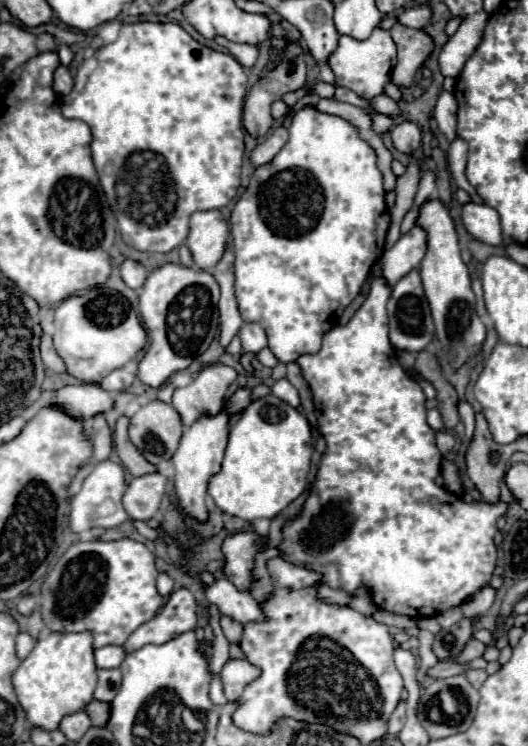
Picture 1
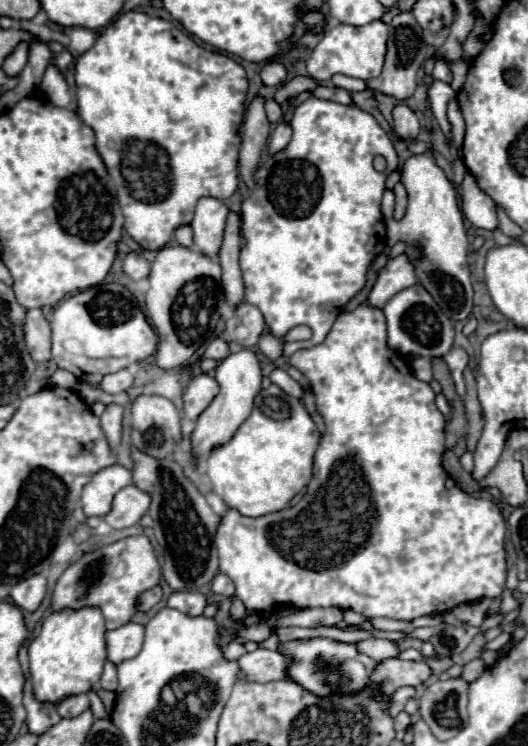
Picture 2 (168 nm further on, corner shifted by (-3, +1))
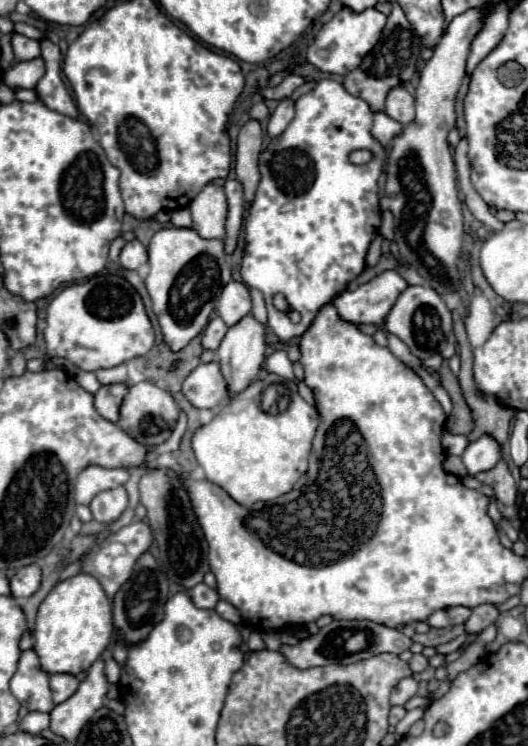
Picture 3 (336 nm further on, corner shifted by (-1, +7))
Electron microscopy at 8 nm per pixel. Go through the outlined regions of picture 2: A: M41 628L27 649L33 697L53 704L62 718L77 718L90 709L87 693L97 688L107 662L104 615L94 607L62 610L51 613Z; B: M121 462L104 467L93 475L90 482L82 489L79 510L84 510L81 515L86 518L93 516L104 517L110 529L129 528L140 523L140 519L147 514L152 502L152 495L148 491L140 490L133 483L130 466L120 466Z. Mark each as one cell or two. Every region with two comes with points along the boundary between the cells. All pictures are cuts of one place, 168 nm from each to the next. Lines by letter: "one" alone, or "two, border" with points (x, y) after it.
A: two, border (86, 694), (78, 693), (68, 696), (57, 707)
B: two, border (133, 483), (129, 483), (115, 494), (111, 502), (111, 508), (105, 517)

